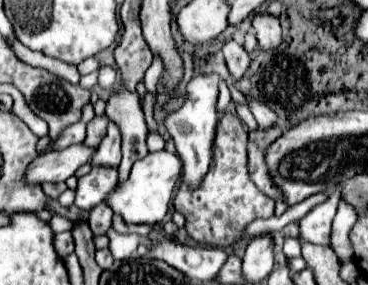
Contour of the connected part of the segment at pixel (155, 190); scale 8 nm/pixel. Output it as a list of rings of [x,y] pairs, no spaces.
[[[157,151],[157,153],[149,153],[145,159],[137,161],[131,169],[129,179],[115,189],[113,193],[109,193],[107,203],[111,205],[111,209],[119,215],[123,215],[123,219],[127,223],[155,223],[159,225],[169,209],[169,203],[173,199],[173,193],[177,189],[177,183],[183,175],[183,163],[179,159],[179,155],[169,153],[169,151]]]

